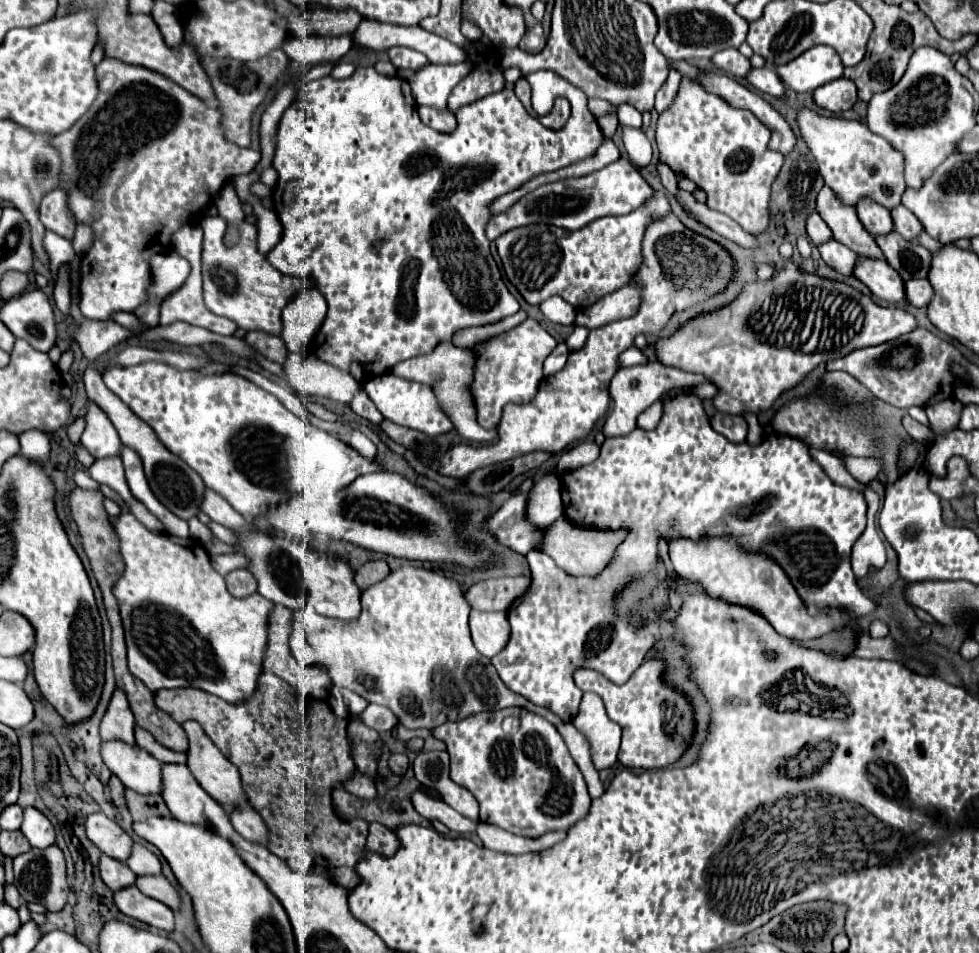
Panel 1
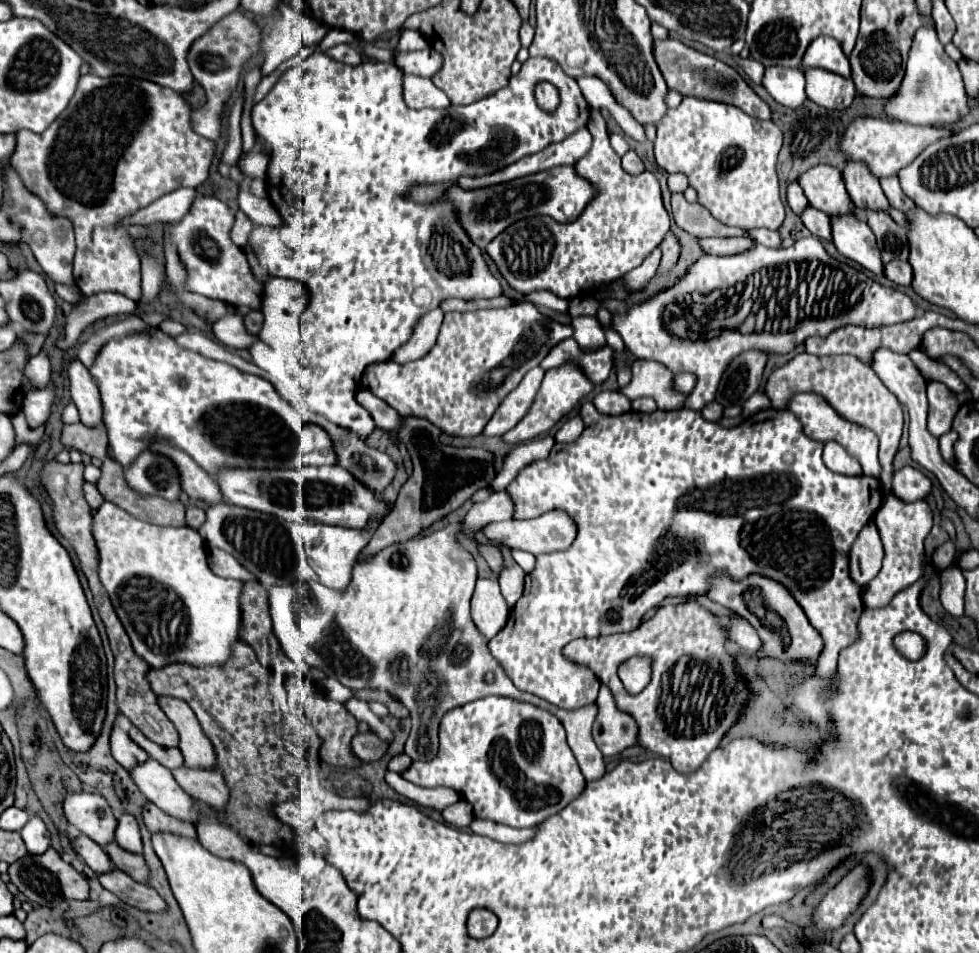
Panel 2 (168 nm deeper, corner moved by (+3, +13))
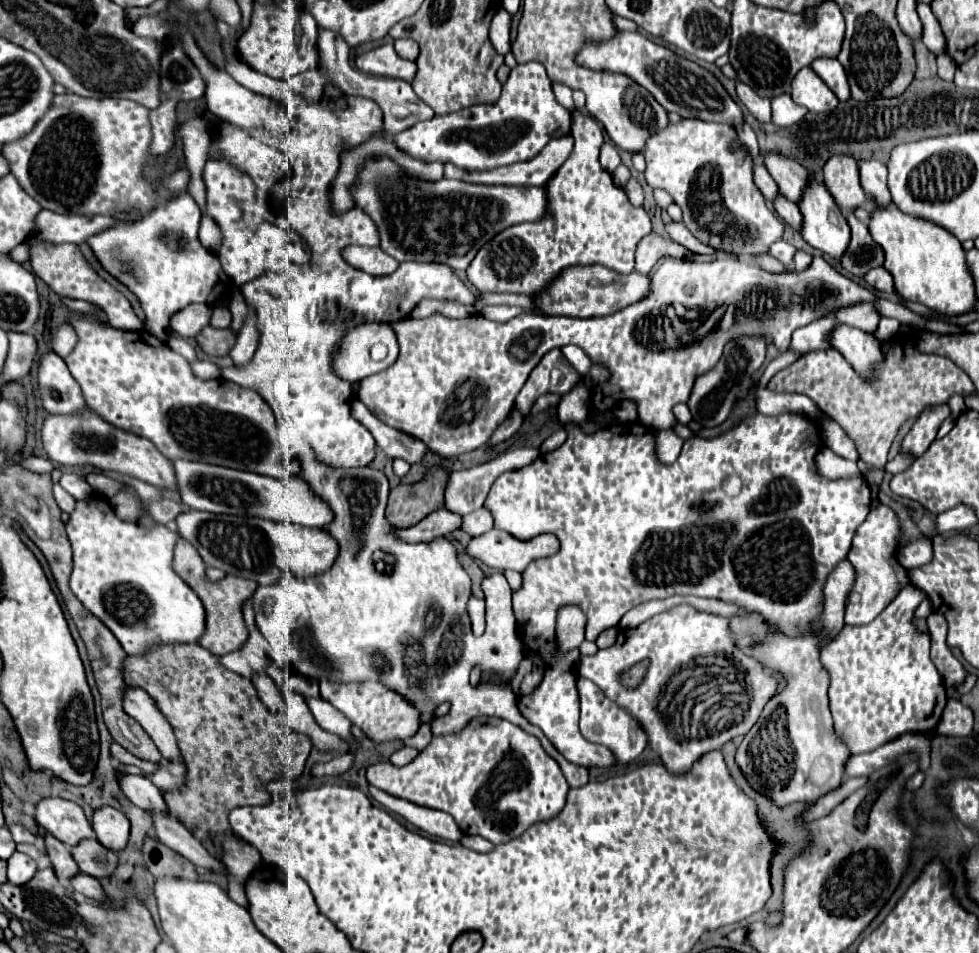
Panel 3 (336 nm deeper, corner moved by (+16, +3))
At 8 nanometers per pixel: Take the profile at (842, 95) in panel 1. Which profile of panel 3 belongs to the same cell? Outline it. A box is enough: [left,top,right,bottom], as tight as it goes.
[792,68,838,112]

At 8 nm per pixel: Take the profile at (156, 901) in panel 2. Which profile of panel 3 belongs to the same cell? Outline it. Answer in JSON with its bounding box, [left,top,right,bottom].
[70,872,106,900]

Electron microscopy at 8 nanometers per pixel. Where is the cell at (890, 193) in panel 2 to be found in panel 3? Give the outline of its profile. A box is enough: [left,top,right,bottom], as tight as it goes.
[858,160,890,204]

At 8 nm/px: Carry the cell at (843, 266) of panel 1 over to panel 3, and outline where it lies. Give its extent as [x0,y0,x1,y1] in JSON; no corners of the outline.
[774,196,802,230]

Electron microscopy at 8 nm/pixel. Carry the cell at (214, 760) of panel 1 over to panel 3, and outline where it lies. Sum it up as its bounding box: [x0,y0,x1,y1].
[124,688,180,760]

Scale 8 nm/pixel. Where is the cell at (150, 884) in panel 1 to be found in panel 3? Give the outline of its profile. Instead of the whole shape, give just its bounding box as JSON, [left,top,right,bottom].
[72,838,116,878]

